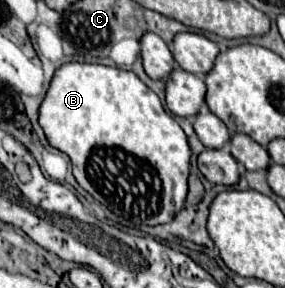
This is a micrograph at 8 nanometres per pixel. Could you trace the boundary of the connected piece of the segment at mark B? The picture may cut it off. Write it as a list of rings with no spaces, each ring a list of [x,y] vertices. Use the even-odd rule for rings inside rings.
[[[63,63],[55,71],[39,107],[39,125],[49,145],[69,155],[77,183],[115,215],[135,225],[159,225],[169,223],[183,209],[191,149],[183,129],[133,71],[97,63]]]

